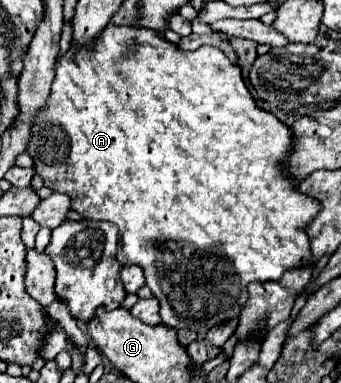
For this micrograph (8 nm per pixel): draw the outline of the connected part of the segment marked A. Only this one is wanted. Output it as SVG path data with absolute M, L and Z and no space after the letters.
M108 23L106 29L92 41L92 47L70 45L66 55L58 57L56 65L56 77L48 103L40 113L34 115L36 119L32 121L26 153L34 159L34 171L44 179L44 187L66 193L72 199L70 209L80 213L84 219L106 219L118 227L120 237L116 257L122 265L142 267L146 285L152 289L154 297L160 299L160 317L164 325L172 329L200 329L212 321L214 325L220 325L224 319L240 315L240 307L244 307L248 299L248 283L274 281L280 279L284 271L310 263L310 243L304 227L312 221L312 215L320 211L320 203L316 203L316 199L308 199L308 195L300 195L296 185L278 169L280 161L292 147L292 131L272 113L256 107L256 101L252 99L240 75L240 67L232 63L218 47L204 45L186 53L152 29Z

